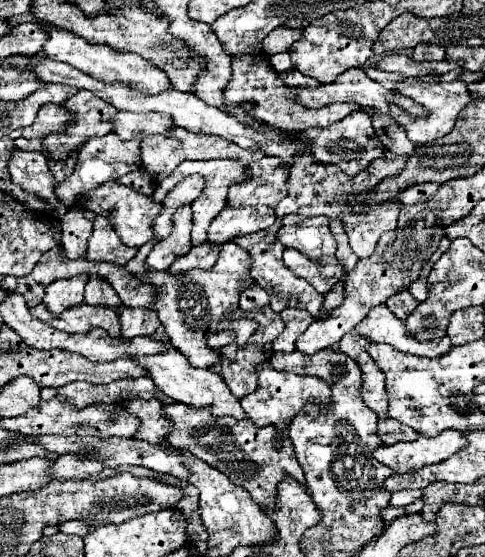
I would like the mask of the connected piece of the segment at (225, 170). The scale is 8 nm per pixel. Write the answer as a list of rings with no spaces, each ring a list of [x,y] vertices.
[[[185,160],[185,162],[181,162],[181,166],[179,166],[173,174],[169,174],[169,176],[155,188],[153,198],[155,198],[155,202],[163,202],[163,198],[171,192],[171,188],[173,188],[177,182],[181,182],[183,178],[193,176],[193,174],[203,176],[205,188],[203,188],[201,196],[191,204],[191,210],[193,210],[193,232],[191,232],[191,242],[193,242],[193,246],[199,246],[199,244],[203,244],[203,242],[207,240],[207,228],[209,228],[209,224],[213,222],[213,218],[225,208],[227,190],[229,190],[229,186],[231,186],[231,182],[239,182],[239,178],[243,176],[243,170],[247,170],[247,168],[241,166],[241,164],[237,164],[237,162],[231,162],[231,160],[207,160],[207,162]]]

